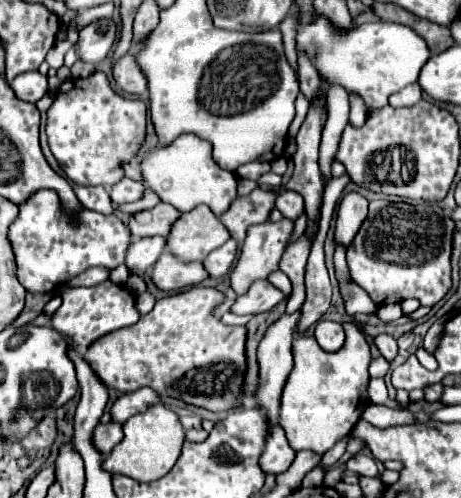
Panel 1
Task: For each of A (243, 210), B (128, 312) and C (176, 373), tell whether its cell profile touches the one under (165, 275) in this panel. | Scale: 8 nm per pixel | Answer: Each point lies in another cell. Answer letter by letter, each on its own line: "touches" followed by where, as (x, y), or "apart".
A: apart
B: apart
C: touches (189, 287)

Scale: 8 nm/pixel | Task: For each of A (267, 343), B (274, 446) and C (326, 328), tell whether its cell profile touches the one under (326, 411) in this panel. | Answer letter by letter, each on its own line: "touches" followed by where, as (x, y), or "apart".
A: touches (288, 375)
B: touches (286, 436)
C: touches (325, 349)

